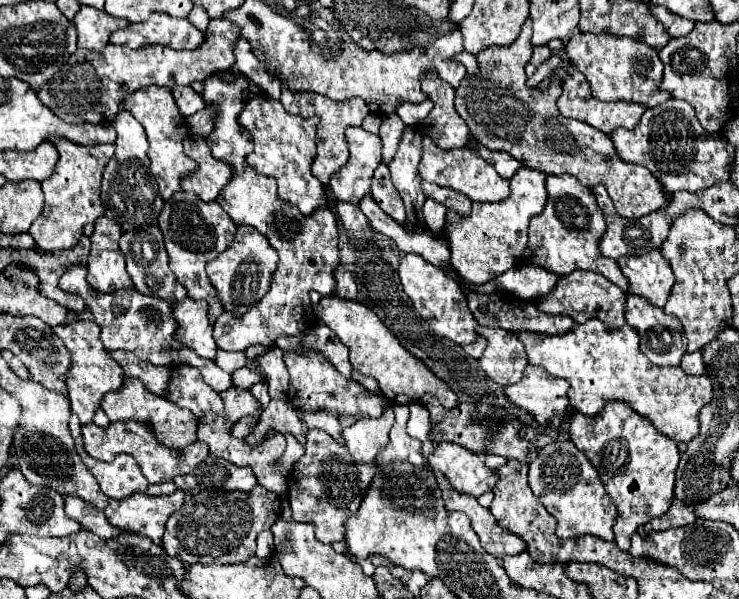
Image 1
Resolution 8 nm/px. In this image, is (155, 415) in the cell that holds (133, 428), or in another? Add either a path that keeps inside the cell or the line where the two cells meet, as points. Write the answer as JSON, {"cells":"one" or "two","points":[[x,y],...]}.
{"cells":"two","points":[[111,422],[129,420],[131,418],[140,419],[140,421],[149,424],[161,444],[177,449]]}

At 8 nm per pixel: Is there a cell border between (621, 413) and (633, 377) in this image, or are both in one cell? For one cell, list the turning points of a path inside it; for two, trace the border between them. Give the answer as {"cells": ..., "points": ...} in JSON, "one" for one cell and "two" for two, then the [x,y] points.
{"cells":"two","points":[[594,417],[601,415],[604,407],[610,401],[623,401],[636,413],[649,419]]}

